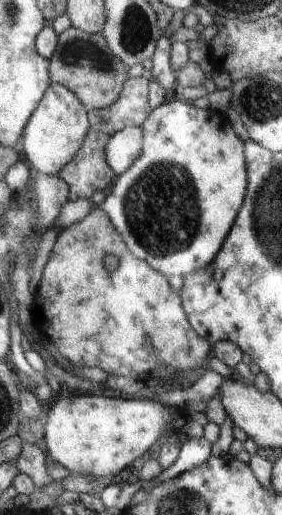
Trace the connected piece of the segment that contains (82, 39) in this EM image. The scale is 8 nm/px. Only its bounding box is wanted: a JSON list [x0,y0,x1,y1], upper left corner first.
[50,27,129,109]

